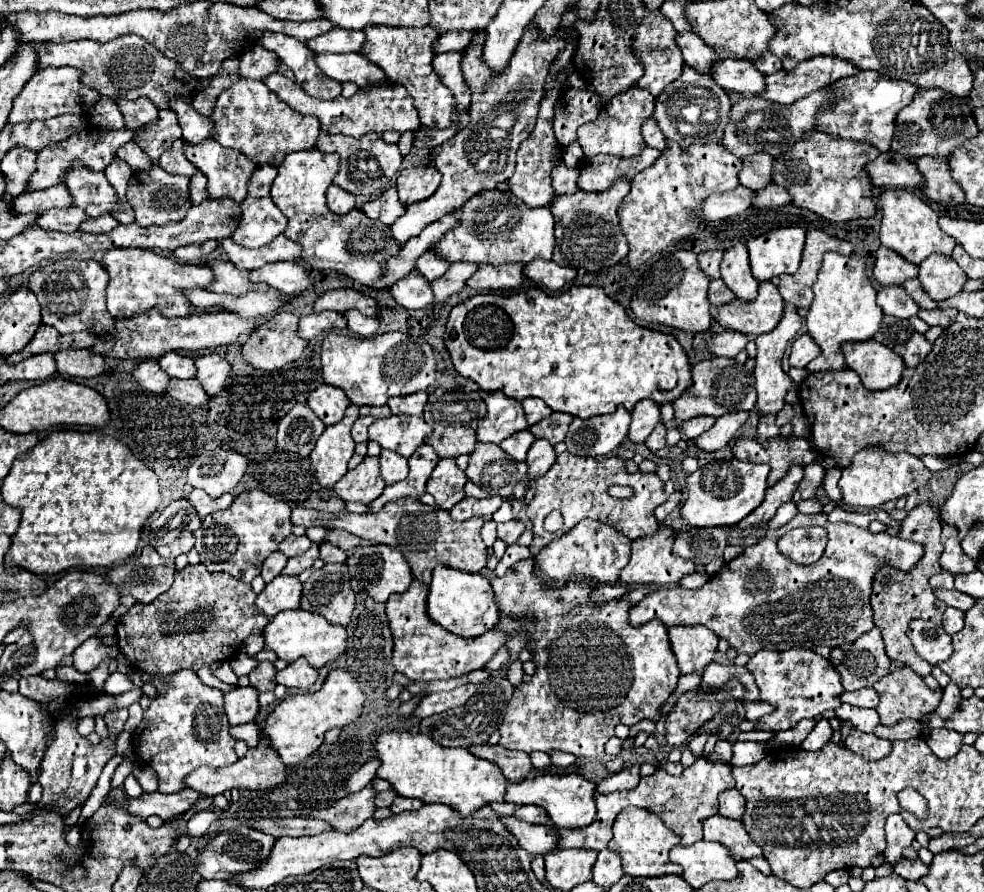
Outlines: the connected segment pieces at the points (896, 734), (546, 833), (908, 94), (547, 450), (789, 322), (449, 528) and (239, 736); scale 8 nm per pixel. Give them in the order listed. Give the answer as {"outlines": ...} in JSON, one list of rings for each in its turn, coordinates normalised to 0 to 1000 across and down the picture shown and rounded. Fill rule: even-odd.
{"outlines":[[[[921,807],[921,809],[915,809],[913,814],[907,814],[907,816],[898,816],[898,814],[890,814],[888,823],[892,827],[900,827],[900,830],[923,830],[923,827],[931,827],[937,823],[937,812],[931,809],[931,807]]],[[[508,915],[508,919],[516,926],[516,933],[520,933],[526,942],[526,948],[535,953],[537,957],[557,957],[565,953],[567,935],[559,926],[547,926],[539,922],[528,922],[522,915]]],[[[878,78],[874,83],[868,83],[866,87],[856,87],[854,92],[846,94],[848,101],[858,101],[854,105],[854,114],[846,114],[841,123],[833,123],[833,132],[829,132],[829,146],[852,152],[858,157],[874,157],[880,159],[894,170],[904,168],[907,157],[907,137],[911,128],[927,114],[929,103],[933,101],[929,94],[921,90],[909,90],[902,85],[896,85],[888,78]]],[[[549,491],[539,500],[537,513],[535,513],[537,536],[539,536],[539,545],[537,545],[537,552],[534,553],[533,564],[535,566],[539,564],[543,556],[543,536],[555,531],[563,522],[563,518],[565,518],[565,507],[563,507],[563,500],[557,493]]],[[[799,343],[797,352],[793,357],[793,365],[789,365],[789,370],[785,370],[785,374],[772,374],[768,379],[768,388],[770,388],[770,397],[768,397],[768,410],[766,410],[766,419],[768,419],[768,437],[770,437],[770,462],[772,464],[789,464],[797,457],[797,444],[801,439],[801,435],[807,430],[803,426],[803,422],[795,415],[793,406],[799,392],[799,386],[809,377],[809,372],[813,370],[813,354],[811,348],[807,343]]],[[[411,558],[411,563],[394,563],[388,567],[388,572],[374,574],[374,576],[356,576],[356,574],[335,576],[335,574],[323,574],[313,570],[299,570],[295,583],[301,590],[309,590],[309,592],[327,590],[327,592],[354,594],[380,610],[392,610],[392,612],[404,614],[415,628],[421,648],[431,655],[439,650],[439,639],[443,635],[455,635],[476,643],[484,643],[494,635],[494,628],[496,628],[494,610],[490,608],[490,601],[488,601],[488,592],[492,587],[490,581],[463,585],[457,581],[455,574],[443,567],[427,565],[425,561],[419,561],[419,558]]],[[[250,809],[250,812],[242,812],[242,814],[234,814],[234,823],[238,830],[248,830],[254,839],[260,839],[264,827],[262,827],[262,816],[258,809]]]]}

